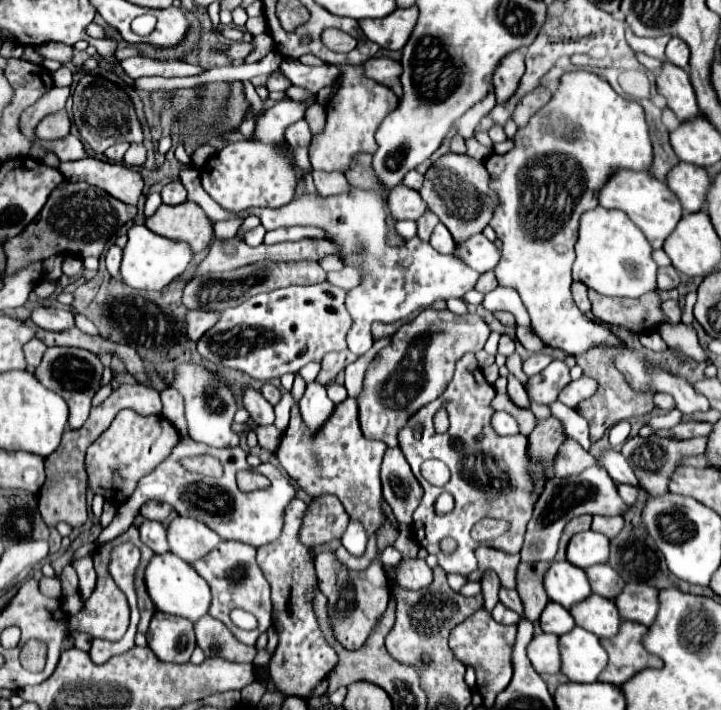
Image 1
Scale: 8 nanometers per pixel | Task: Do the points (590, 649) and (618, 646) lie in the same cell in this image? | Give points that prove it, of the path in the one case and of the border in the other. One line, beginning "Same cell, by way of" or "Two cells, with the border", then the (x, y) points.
Two cells, with the border (597, 681), (598, 676), (602, 673), (602, 670), (606, 667), (607, 664), (607, 652), (606, 650), (604, 650), (604, 647), (600, 644), (599, 639)

